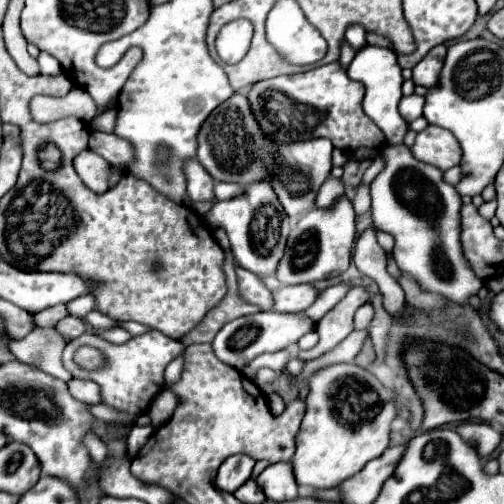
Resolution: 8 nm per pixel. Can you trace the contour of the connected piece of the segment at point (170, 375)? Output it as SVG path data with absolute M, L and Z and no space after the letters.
M180 356L176 362L172 362L168 368L166 368L166 384L174 384L180 380L180 374L182 374L182 368L184 368L184 358Z

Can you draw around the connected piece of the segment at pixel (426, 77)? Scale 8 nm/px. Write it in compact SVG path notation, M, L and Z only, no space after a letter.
M440 44L436 48L432 48L422 62L418 62L414 66L414 74L412 74L412 80L414 84L418 86L424 86L424 88L432 88L438 84L438 76L440 76L440 70L442 70L442 64L444 64L444 58L446 58L446 46Z

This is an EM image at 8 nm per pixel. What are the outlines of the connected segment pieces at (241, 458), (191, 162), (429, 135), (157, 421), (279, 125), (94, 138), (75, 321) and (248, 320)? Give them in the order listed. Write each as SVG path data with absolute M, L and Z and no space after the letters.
M236 454L226 458L216 476L218 488L224 492L236 492L250 478L254 464L256 460L252 460L252 456L248 454Z
M188 158L184 162L184 176L186 176L186 190L188 190L188 198L192 202L204 202L204 200L214 200L214 180L212 176L204 170L204 166L200 166L200 162L196 162L196 158Z
M428 126L424 132L416 136L412 154L416 154L420 162L436 166L438 170L458 166L462 158L462 150L460 144L456 144L454 134L438 126Z
M162 390L160 394L156 394L156 398L154 398L154 402L150 404L150 410L148 410L154 428L164 426L164 424L172 418L172 414L174 414L174 410L176 410L176 406L178 406L176 400L178 400L178 398L172 396L170 390Z
M340 62L318 66L310 72L268 78L256 82L248 92L250 110L260 130L272 142L284 144L308 138L328 138L334 148L340 148L342 152L354 152L364 146L384 146L382 130L362 110L362 98L364 86L350 80Z
M92 132L90 134L90 150L104 156L118 170L126 170L134 162L132 144L124 138L118 138L116 134Z
M64 318L64 320L60 320L58 322L58 332L66 338L66 336L70 336L70 338L78 338L80 334L84 334L86 332L86 320L84 318Z
M258 312L250 316L236 318L228 322L214 338L212 348L214 354L228 366L242 370L248 362L252 362L256 356L264 352L278 352L282 348L288 348L290 344L296 344L306 332L312 332L314 324L308 318L302 318L300 314L278 314L278 312Z

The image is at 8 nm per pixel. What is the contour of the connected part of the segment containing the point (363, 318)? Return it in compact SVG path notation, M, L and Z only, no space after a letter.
M372 304L360 306L360 308L356 310L356 316L354 316L354 328L356 328L356 330L368 328L370 322L372 322L372 318L374 318L374 308L372 308Z

